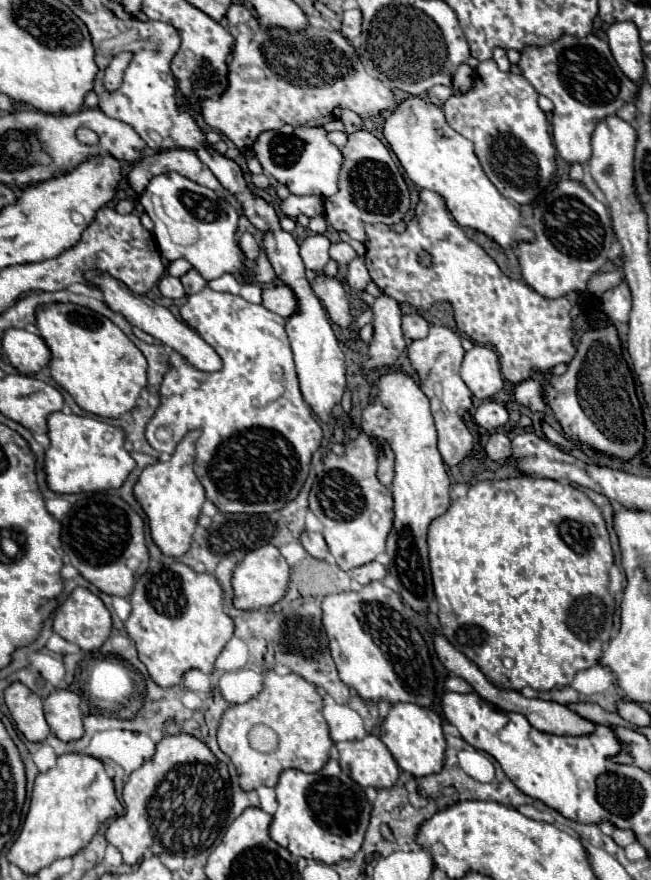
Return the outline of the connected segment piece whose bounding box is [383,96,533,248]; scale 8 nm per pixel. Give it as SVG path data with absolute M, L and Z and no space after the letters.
M409 96L389 112L383 124L383 136L397 154L407 176L419 186L439 192L453 218L461 226L469 226L485 232L503 248L515 246L517 240L533 240L533 232L519 224L517 206L499 194L499 190L485 176L475 152L473 142L457 134L447 122L439 106L429 100Z

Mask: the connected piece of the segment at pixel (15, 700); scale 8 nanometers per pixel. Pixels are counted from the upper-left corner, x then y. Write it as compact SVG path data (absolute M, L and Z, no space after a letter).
M13 682L5 690L5 704L15 720L15 726L29 742L43 742L49 734L49 726L43 716L41 698L21 682Z

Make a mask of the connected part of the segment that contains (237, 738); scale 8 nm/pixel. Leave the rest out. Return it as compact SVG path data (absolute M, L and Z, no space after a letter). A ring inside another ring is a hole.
M269 670L265 672L265 684L263 690L259 692L259 696L255 696L253 700L245 702L245 704L237 704L237 706L229 706L221 718L219 730L217 730L217 742L219 748L229 756L229 760L235 764L237 774L239 774L239 786L249 792L255 790L259 786L275 786L277 778L283 770L287 768L297 768L303 772L319 772L325 762L329 760L329 750L331 750L331 738L329 738L329 728L325 718L321 718L321 710L323 710L323 702L321 696L317 694L315 686L311 682L307 682L305 678L297 676L297 674L287 674L287 676L279 676L277 672ZM255 724L265 724L269 728L273 728L279 736L279 746L269 746L263 752L251 748L249 744L249 730Z

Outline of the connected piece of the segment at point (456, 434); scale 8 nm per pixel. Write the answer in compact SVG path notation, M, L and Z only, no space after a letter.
M431 326L427 338L413 340L407 352L409 352L413 368L417 370L421 378L421 386L431 398L431 412L435 418L437 434L439 434L439 452L443 456L443 462L449 466L459 464L475 448L475 440L471 432L467 430L467 426L463 424L463 414L467 408L471 408L473 394L467 390L465 382L459 376L459 368L465 354L461 346L461 338L457 332L449 330L447 326Z

